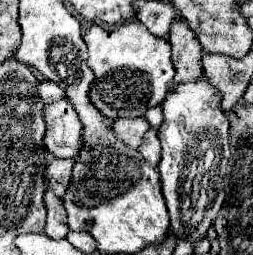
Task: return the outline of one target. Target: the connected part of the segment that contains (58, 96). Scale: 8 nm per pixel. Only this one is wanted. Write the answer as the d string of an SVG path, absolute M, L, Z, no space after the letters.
M42 80L42 82L38 84L38 96L40 96L40 100L42 100L44 104L50 104L50 102L54 102L54 100L62 100L62 98L64 98L62 88L60 88L58 84L50 82L50 80Z

